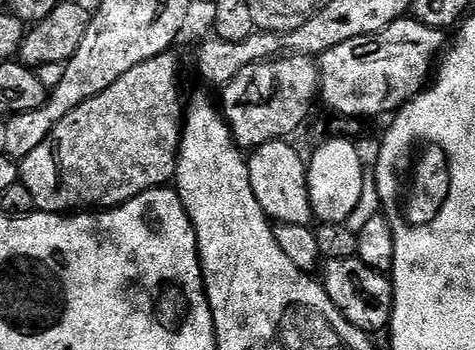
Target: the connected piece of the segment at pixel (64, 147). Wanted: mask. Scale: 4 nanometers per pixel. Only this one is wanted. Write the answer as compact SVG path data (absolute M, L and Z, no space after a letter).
M166 53L144 59L139 65L135 65L135 69L127 69L127 73L123 73L123 77L119 77L119 81L115 81L115 85L111 85L107 89L103 89L103 93L91 97L91 101L83 101L83 105L79 105L79 109L71 109L67 113L67 117L63 117L63 121L59 121L59 125L55 125L55 129L51 129L47 141L43 141L43 145L39 145L39 149L34 149L31 152L31 157L20 160L21 177L19 182L27 185L37 206L37 211L46 211L48 215L89 213L94 209L117 207L120 203L126 203L134 199L135 196L142 195L144 191L150 191L174 182L177 174L177 154L181 148L182 126L183 99L181 103L181 79L177 76L176 57L173 56L173 53Z

